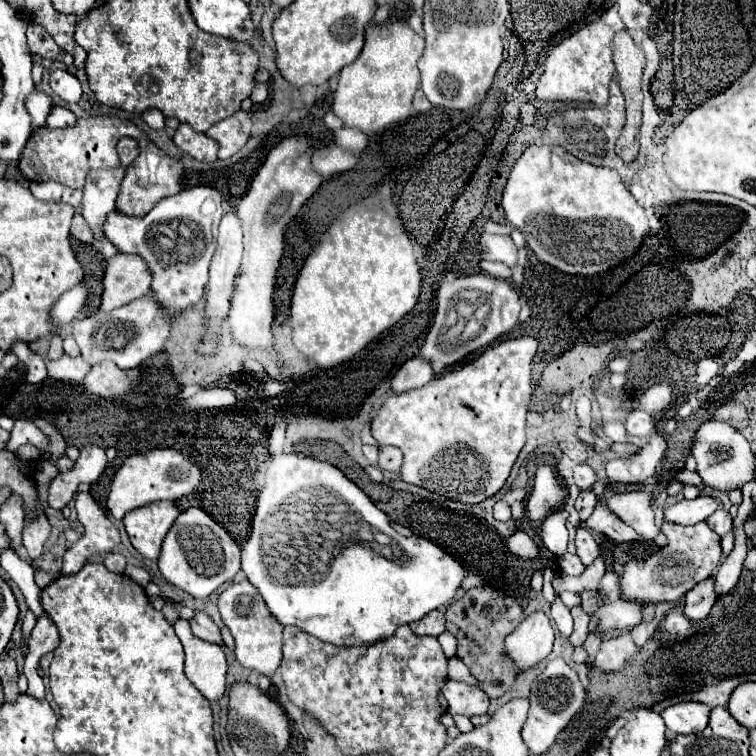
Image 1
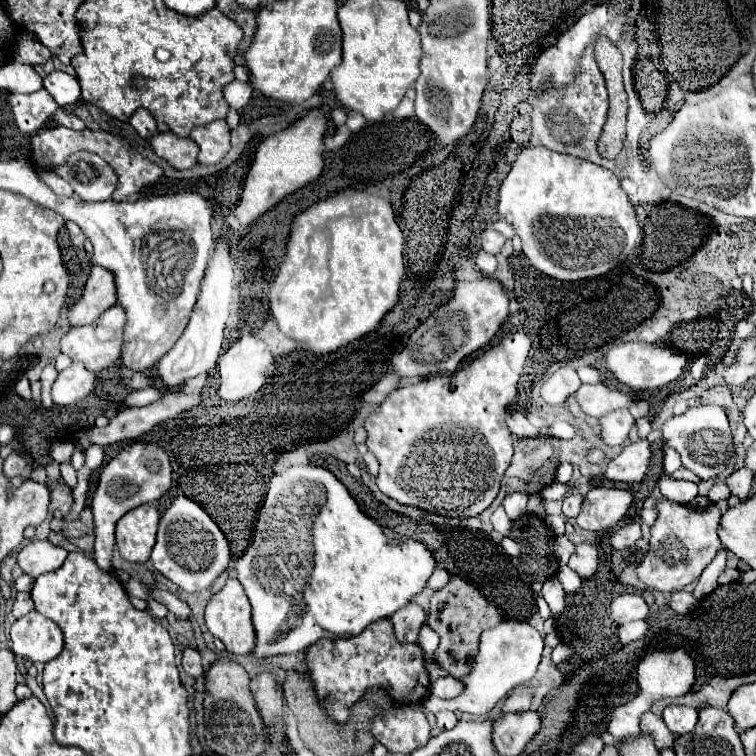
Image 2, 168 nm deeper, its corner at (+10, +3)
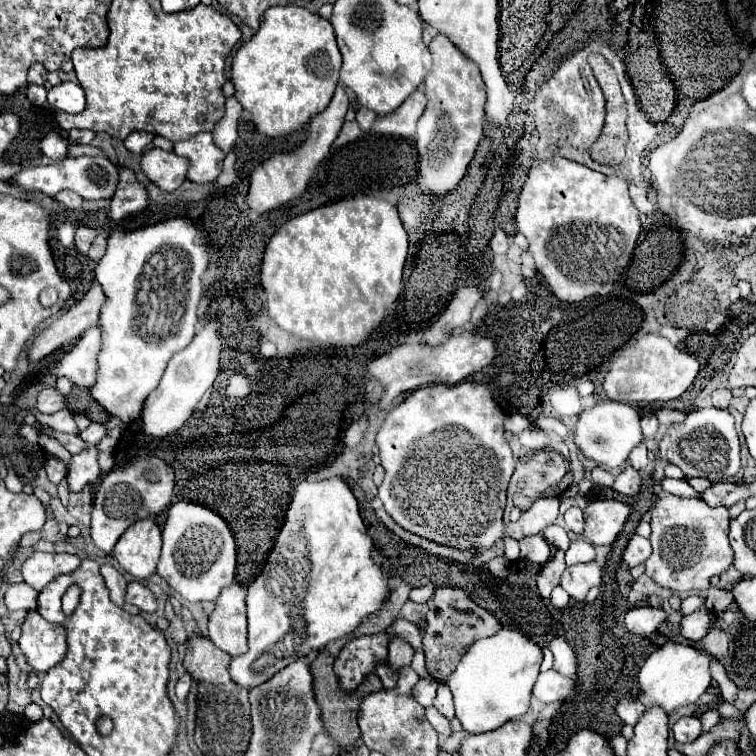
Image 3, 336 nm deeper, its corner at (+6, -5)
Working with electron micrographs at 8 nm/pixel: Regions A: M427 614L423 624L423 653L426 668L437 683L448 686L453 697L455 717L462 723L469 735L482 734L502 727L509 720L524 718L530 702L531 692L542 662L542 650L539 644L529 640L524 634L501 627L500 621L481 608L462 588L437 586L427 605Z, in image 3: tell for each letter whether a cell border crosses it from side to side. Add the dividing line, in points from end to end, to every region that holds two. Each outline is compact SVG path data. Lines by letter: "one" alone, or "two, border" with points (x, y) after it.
A: two, border (501, 629), (492, 635), (476, 640), (463, 653), (455, 668), (440, 682)

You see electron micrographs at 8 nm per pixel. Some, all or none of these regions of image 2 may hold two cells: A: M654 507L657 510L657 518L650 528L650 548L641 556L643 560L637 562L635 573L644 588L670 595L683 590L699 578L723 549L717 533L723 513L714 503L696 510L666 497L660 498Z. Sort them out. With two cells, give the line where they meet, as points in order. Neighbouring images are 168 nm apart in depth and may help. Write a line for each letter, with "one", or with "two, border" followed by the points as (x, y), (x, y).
A: one

